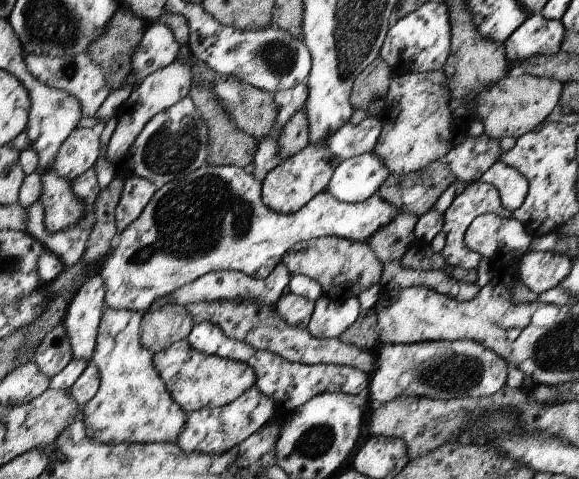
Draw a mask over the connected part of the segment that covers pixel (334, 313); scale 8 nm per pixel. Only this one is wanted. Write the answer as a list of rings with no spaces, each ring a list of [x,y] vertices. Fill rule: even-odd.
[[[322,295],[314,303],[315,310],[306,329],[315,338],[338,338],[356,318],[359,318],[362,310],[358,297],[335,301]]]

